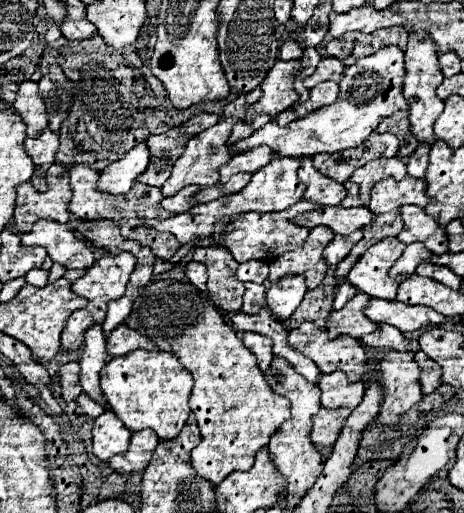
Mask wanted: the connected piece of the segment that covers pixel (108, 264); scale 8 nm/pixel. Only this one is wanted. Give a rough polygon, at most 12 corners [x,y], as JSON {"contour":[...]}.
{"contour":[[106,252],[72,292],[88,306],[62,332],[62,348],[78,350],[84,330],[102,322],[108,302],[124,296],[136,258]]}

